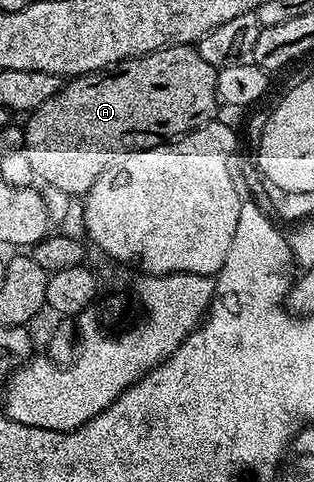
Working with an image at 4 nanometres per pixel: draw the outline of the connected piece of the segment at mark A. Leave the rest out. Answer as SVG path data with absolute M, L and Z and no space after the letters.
M193 45L164 46L139 58L125 58L115 66L96 70L93 74L71 77L61 90L40 108L36 108L24 122L28 161L39 183L60 188L71 196L85 196L96 184L96 176L108 168L119 154L127 150L147 150L161 146L167 140L177 140L191 130L205 126L220 110L216 80L218 70L198 54Z

